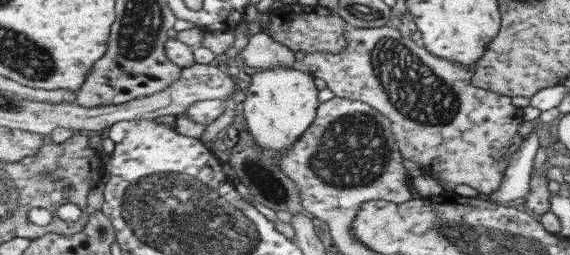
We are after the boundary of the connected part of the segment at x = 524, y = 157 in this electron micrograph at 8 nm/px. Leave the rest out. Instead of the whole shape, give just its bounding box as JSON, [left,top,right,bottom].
[487,133,539,205]

